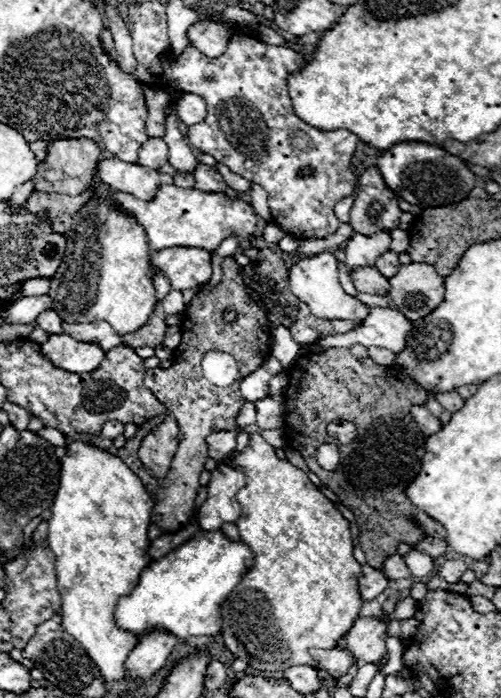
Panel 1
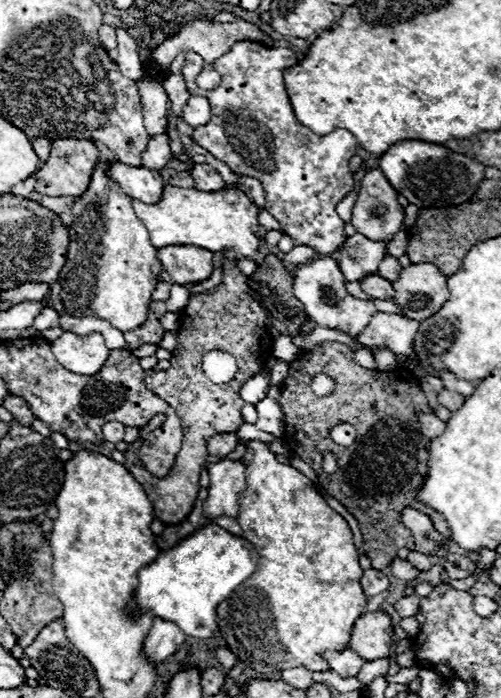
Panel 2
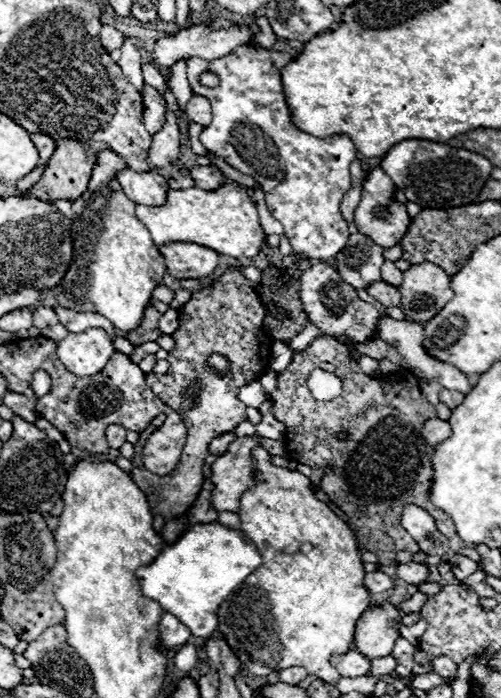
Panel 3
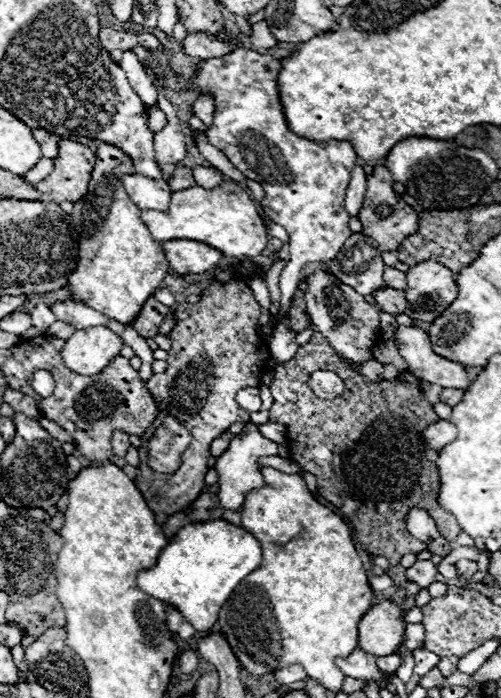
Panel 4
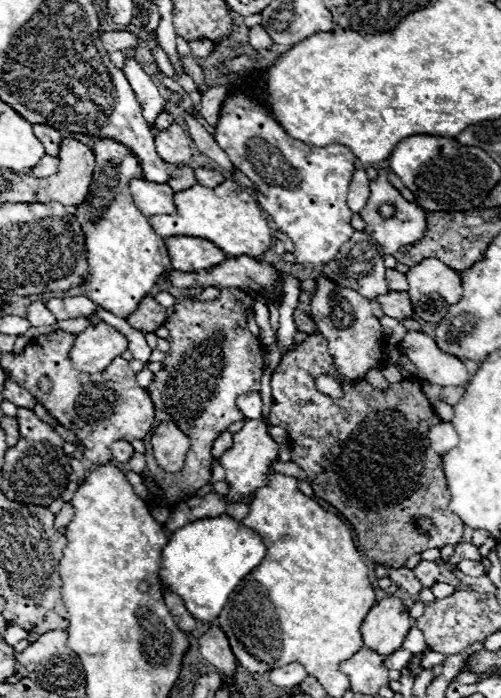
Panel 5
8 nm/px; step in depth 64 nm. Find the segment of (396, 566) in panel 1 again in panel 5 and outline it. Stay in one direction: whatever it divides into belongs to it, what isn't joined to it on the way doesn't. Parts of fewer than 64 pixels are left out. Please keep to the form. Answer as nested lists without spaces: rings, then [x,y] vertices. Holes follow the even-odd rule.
[[[422,560],[416,568],[414,568],[414,574],[416,578],[422,582],[424,588],[430,588],[432,584],[438,582],[438,576],[440,576],[440,568],[436,562],[428,562],[428,560]]]

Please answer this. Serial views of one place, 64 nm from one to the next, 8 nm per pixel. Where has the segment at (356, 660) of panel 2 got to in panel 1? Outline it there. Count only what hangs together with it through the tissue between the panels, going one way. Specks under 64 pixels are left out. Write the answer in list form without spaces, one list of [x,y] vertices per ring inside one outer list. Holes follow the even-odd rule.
[[[310,650],[312,656],[316,656],[318,660],[318,668],[320,670],[328,670],[334,678],[340,678],[348,672],[348,668],[356,662],[352,652],[348,650]]]

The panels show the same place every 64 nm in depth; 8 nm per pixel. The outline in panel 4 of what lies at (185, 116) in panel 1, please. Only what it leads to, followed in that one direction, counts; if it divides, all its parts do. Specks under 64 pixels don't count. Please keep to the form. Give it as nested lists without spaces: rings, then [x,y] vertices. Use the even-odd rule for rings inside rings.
[[[202,94],[200,98],[194,100],[192,112],[206,124],[210,126],[214,120],[214,96],[212,94]]]

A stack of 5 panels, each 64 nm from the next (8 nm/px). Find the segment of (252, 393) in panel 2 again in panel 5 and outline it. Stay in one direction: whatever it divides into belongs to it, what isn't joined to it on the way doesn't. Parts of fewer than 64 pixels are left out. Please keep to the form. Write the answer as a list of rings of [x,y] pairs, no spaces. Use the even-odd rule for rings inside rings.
[[[246,392],[246,394],[240,394],[238,400],[236,400],[240,412],[244,414],[244,418],[262,418],[262,398],[258,392]]]

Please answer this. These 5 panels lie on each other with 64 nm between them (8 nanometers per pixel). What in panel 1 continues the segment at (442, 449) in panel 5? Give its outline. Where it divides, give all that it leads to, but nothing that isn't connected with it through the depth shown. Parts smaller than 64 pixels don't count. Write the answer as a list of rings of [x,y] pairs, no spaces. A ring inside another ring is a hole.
[[[422,405],[412,406],[410,414],[412,414],[412,418],[420,424],[420,430],[422,430],[426,436],[432,436],[432,434],[436,434],[436,432],[442,430],[440,420],[434,417],[426,408],[422,408]]]

